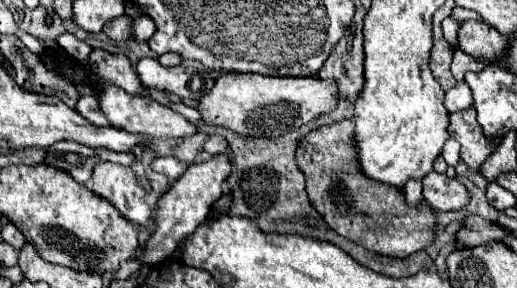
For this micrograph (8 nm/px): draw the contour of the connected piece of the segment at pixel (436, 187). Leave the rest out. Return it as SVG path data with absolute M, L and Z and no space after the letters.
M429 171L429 175L425 175L421 183L423 195L433 209L439 211L461 209L469 201L467 189L457 179L449 179L447 175L441 175L437 171Z

